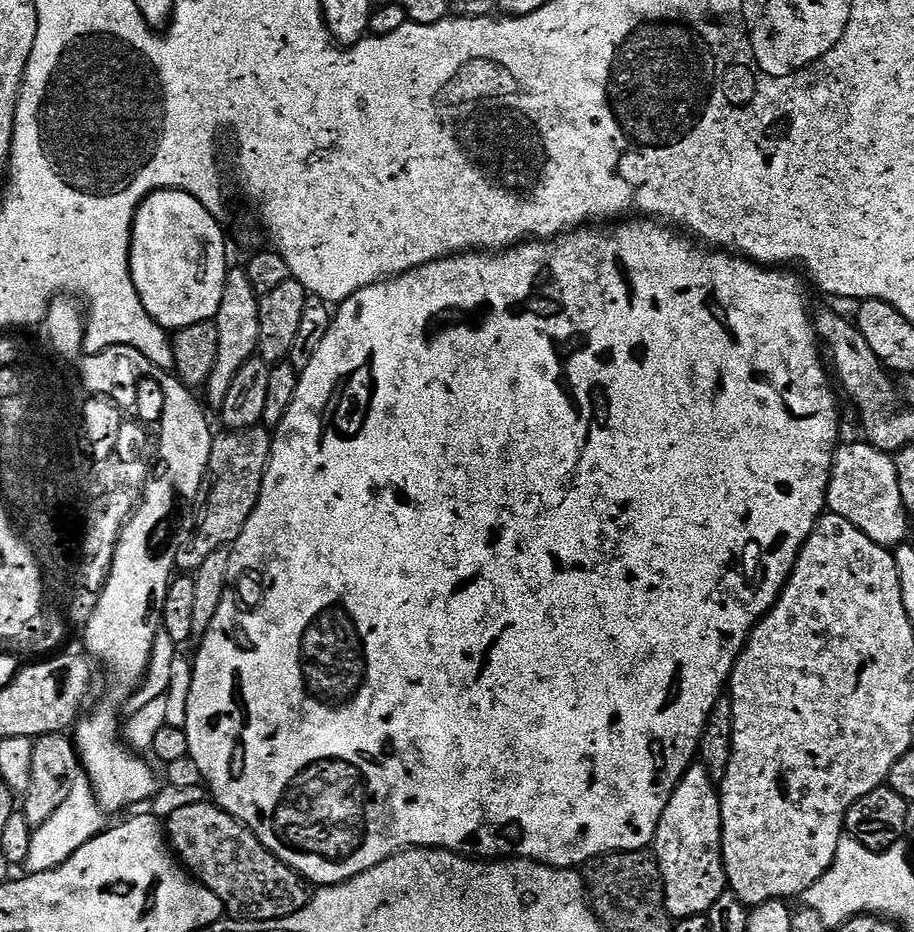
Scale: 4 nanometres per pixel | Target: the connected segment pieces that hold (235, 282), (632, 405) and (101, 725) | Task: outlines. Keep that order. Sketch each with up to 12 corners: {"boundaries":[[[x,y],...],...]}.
{"boundaries":[[[243,267],[224,283],[218,358],[206,385],[220,409],[257,355],[260,297]],[[795,271],[335,309],[184,732],[312,886],[639,852],[825,515]],[[118,704],[75,725],[83,775],[108,814],[147,805],[156,776],[122,739]]]}

